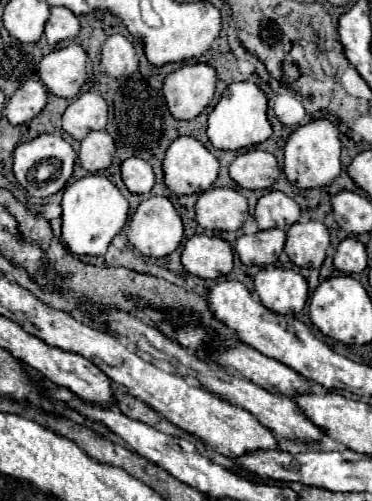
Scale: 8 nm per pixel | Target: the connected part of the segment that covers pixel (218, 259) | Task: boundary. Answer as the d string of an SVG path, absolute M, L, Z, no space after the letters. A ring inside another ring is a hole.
M195 234L187 240L181 252L181 262L189 274L215 280L231 272L233 252L223 238Z

